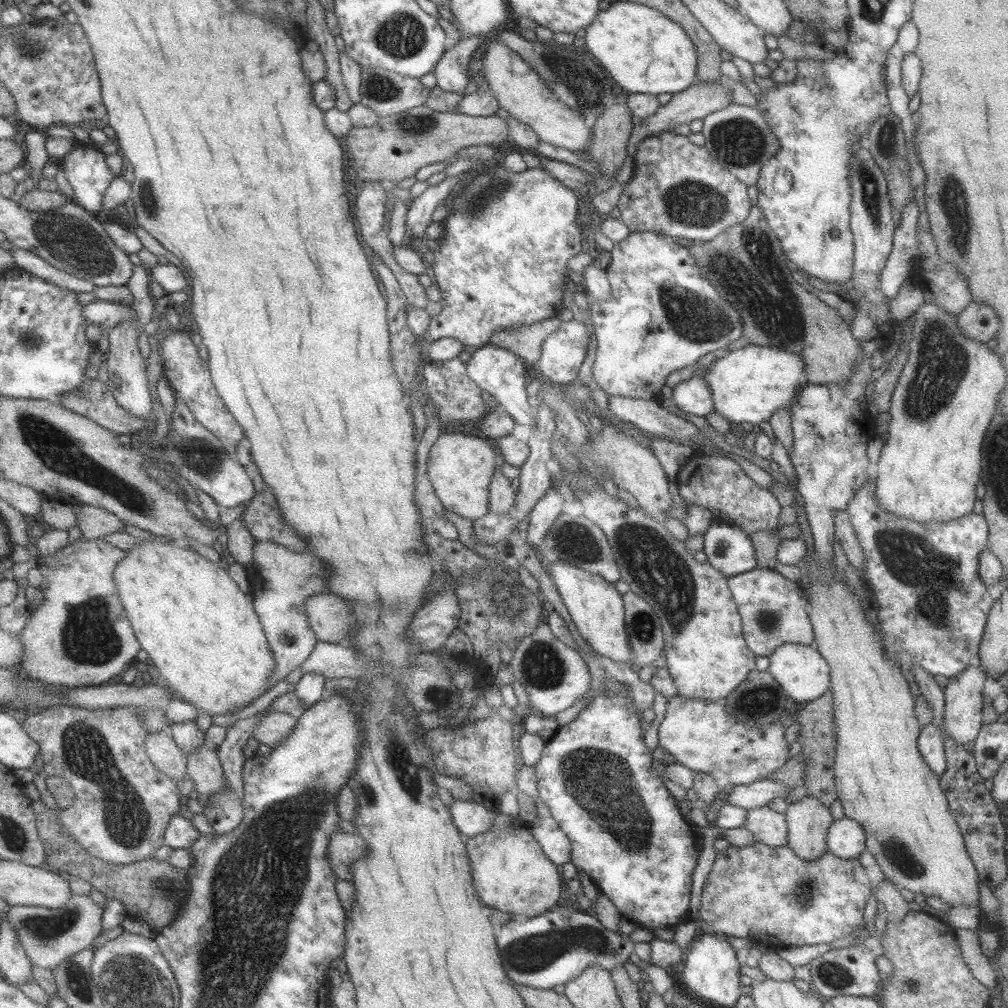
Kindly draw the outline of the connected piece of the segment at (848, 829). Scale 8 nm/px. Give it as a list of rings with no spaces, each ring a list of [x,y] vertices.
[[[844,816],[829,826],[825,850],[837,858],[857,859],[865,850],[865,836],[857,822]]]

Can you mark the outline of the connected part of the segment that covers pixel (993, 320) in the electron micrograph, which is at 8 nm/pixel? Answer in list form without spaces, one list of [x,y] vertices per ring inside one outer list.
[[[971,301],[958,315],[955,321],[961,334],[969,340],[987,343],[994,338],[998,327],[996,314],[984,302]]]

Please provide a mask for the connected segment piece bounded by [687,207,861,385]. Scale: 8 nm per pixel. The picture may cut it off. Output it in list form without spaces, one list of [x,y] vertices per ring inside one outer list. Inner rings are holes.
[[[752,207],[743,222],[707,242],[693,241],[687,251],[699,268],[701,278],[711,282],[720,297],[737,310],[742,336],[749,344],[799,356],[802,369],[798,381],[801,385],[846,383],[852,366],[861,356],[861,347],[839,312],[792,279],[779,240],[759,209]]]

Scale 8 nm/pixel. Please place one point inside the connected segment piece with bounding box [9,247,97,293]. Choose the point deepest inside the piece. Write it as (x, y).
(30, 262)

